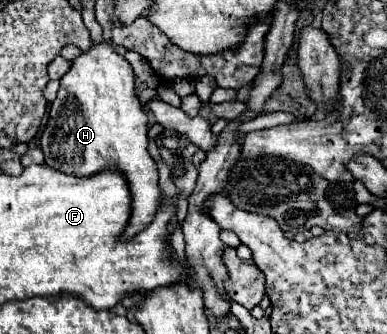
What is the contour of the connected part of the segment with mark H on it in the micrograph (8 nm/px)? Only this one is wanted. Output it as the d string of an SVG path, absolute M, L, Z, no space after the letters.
M111 41L93 43L87 51L77 55L71 61L69 71L61 77L61 89L57 99L49 107L49 121L41 135L41 149L45 153L45 165L69 173L69 175L91 175L101 171L103 167L121 167L131 183L133 193L133 213L131 223L123 235L123 239L131 239L139 233L147 223L151 223L157 207L159 207L159 185L157 185L157 165L147 153L147 115L141 109L139 99L135 99L135 75L129 61L115 51Z

